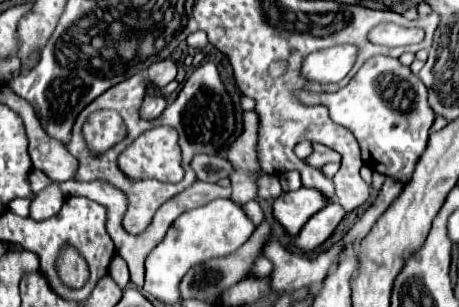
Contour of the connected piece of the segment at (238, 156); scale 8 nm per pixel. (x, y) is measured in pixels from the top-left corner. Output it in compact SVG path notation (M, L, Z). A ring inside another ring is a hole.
M257 112L243 114L243 134L229 146L229 162L235 172L229 174L231 180L231 200L245 204L251 198L257 198L257 180L261 176L261 166L257 158Z

